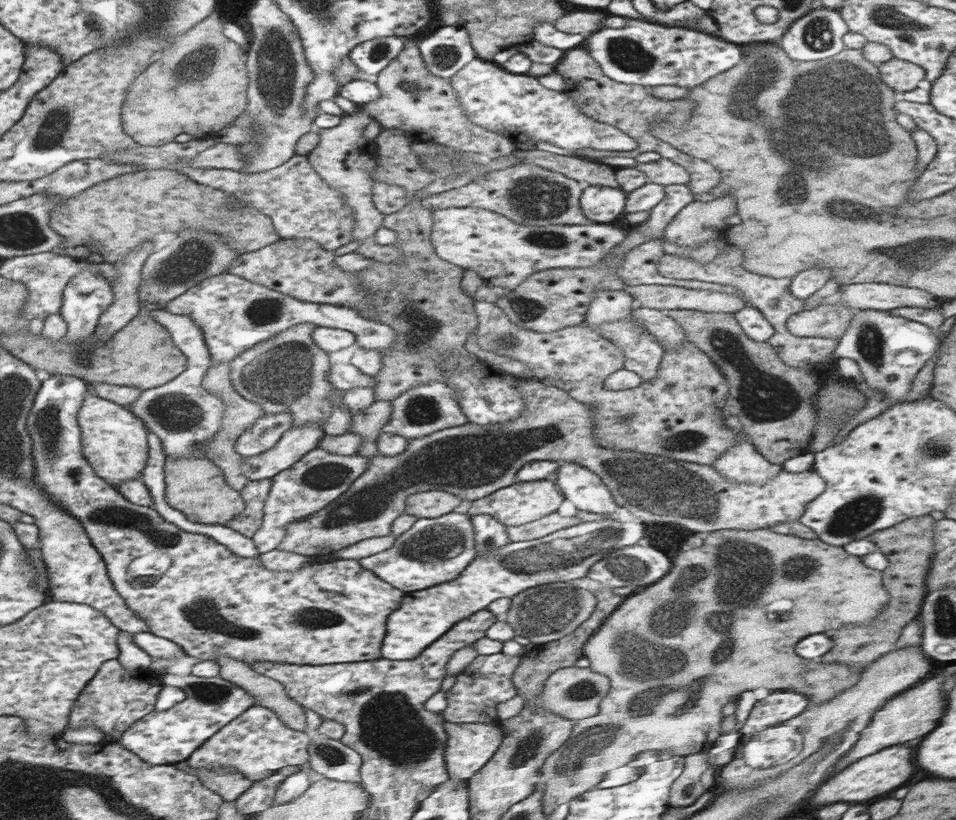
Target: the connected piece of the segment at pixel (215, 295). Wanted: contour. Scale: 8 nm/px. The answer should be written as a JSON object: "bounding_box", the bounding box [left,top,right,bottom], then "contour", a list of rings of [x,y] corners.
{"bounding_box":[167,273,396,367],"contour":[[[228,273],[206,279],[200,286],[191,287],[188,292],[170,302],[167,309],[182,315],[192,314],[196,323],[206,331],[206,342],[212,350],[212,367],[228,361],[234,362],[236,357],[257,344],[306,322],[353,332],[360,347],[376,350],[382,355],[390,350],[392,342],[396,340],[396,331],[392,327],[364,318],[349,306],[306,302],[260,283],[240,280]]]}

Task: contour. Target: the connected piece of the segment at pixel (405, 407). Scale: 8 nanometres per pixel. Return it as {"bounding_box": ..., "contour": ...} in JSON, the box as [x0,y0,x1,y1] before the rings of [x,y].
{"bounding_box":[382,380,468,440],"contour":[[[442,380],[420,383],[417,387],[402,392],[396,399],[392,400],[393,410],[382,434],[396,434],[410,440],[448,428],[463,426],[468,423],[468,417],[461,412],[456,400],[458,398],[454,389]]]}

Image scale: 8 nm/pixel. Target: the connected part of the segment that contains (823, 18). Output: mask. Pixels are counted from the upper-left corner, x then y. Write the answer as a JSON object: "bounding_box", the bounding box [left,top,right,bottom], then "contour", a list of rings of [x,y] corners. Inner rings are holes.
{"bounding_box":[777,7,848,63],"contour":[[[821,7],[798,18],[777,43],[779,48],[789,54],[791,60],[802,60],[806,63],[825,62],[835,58],[846,49],[843,36],[848,31],[848,24],[844,22],[839,10]]]}

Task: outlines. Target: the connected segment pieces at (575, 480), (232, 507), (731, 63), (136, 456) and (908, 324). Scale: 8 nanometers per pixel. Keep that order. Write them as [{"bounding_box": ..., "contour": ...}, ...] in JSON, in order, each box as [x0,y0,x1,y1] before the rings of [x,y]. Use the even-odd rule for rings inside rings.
[{"bounding_box":[553,462,618,513],"contour":[[[566,462],[553,477],[562,489],[564,498],[572,501],[580,511],[591,513],[613,513],[618,502],[603,480],[584,466]]]},{"bounding_box":[167,459,247,525],"contour":[[[170,459],[167,465],[168,490],[167,498],[174,508],[182,508],[182,512],[192,521],[202,524],[228,525],[247,508],[246,499],[237,488],[226,480],[224,470],[207,459]]]},{"bounding_box":[580,19,744,92],"contour":[[[629,19],[624,28],[597,30],[590,36],[581,39],[580,45],[582,48],[586,48],[587,54],[598,62],[602,72],[616,82],[634,84],[649,89],[654,86],[682,86],[682,88],[688,88],[694,92],[697,92],[702,83],[706,83],[714,76],[738,65],[744,54],[742,45],[726,42],[726,39],[724,39],[724,46],[722,46],[720,38],[702,34],[702,31],[690,30],[690,27],[687,26],[673,27],[640,19]]]},{"bounding_box":[81,391,150,488],"contour":[[[93,391],[81,411],[81,426],[85,438],[84,452],[99,476],[120,488],[124,481],[142,478],[150,459],[150,430],[141,418],[124,406],[105,397],[98,397]]]},{"bounding_box":[832,308,939,408],"contour":[[[852,308],[852,320],[848,330],[838,342],[838,352],[832,358],[849,358],[858,363],[864,381],[870,388],[879,391],[883,400],[888,400],[888,408],[902,405],[910,392],[916,372],[939,350],[936,332],[928,325],[908,320],[902,316],[892,316],[888,311],[860,310]]]}]

